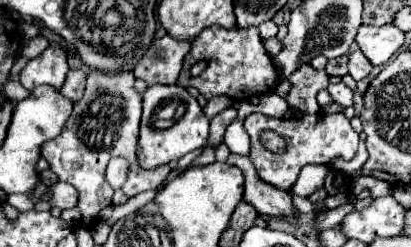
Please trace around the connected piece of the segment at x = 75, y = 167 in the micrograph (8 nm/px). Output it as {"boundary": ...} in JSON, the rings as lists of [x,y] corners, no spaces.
{"boundary":[[[89,71],[87,75],[87,89],[79,103],[75,103],[71,121],[65,125],[63,133],[41,147],[41,155],[49,161],[51,171],[73,185],[79,191],[77,209],[81,211],[81,225],[91,229],[95,225],[101,211],[111,205],[113,189],[105,179],[105,167],[111,157],[125,157],[129,161],[129,177],[123,185],[127,197],[137,193],[155,189],[171,171],[167,165],[151,169],[151,175],[143,175],[141,165],[137,163],[137,139],[139,139],[139,121],[141,121],[141,95],[133,87],[135,77],[133,73],[101,73]]]}

